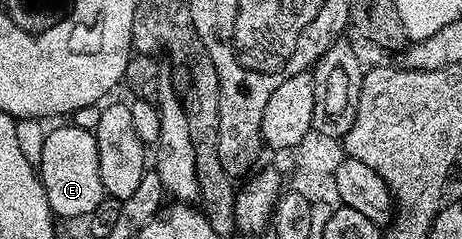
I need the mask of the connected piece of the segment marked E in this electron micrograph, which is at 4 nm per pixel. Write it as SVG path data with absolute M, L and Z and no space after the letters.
M65 124L54 129L44 140L38 158L38 173L47 202L55 217L91 217L106 196L97 162L97 144L93 131Z

